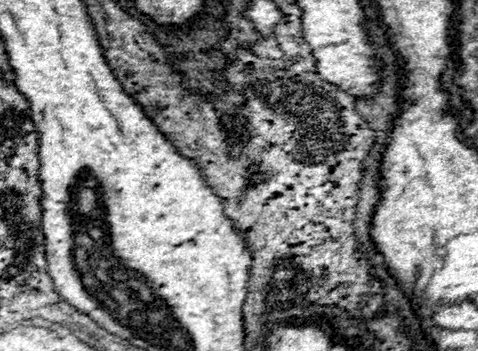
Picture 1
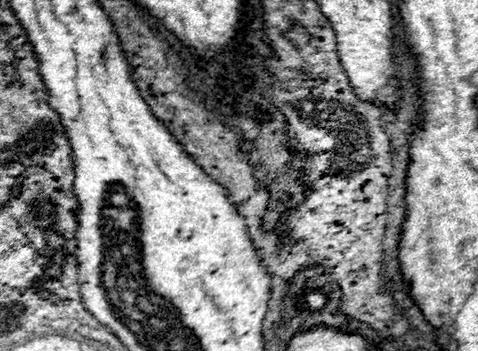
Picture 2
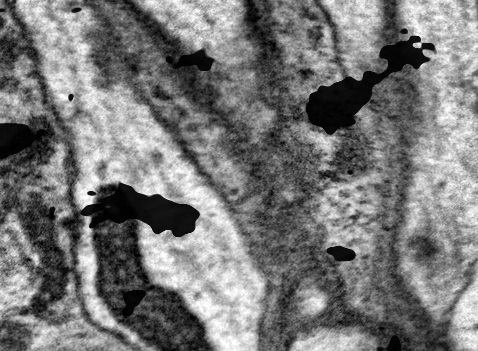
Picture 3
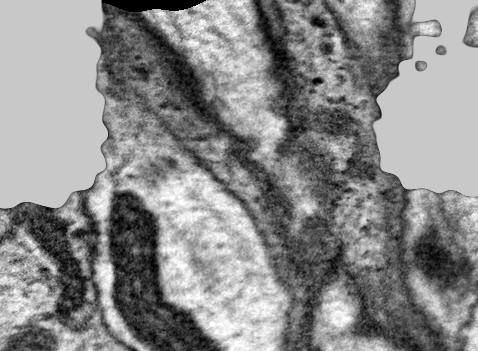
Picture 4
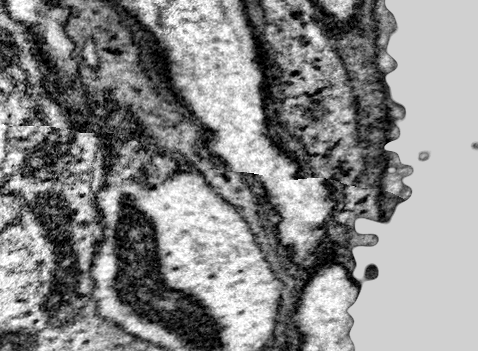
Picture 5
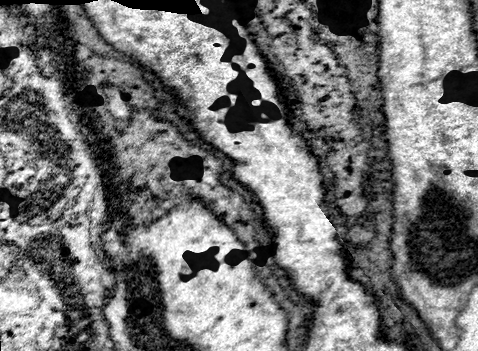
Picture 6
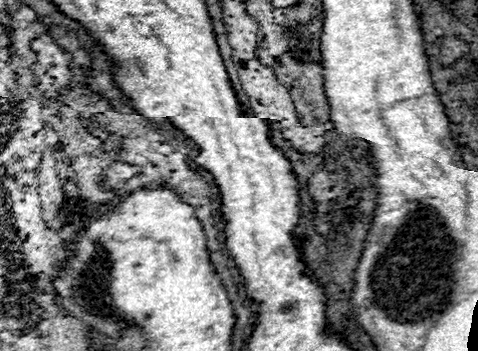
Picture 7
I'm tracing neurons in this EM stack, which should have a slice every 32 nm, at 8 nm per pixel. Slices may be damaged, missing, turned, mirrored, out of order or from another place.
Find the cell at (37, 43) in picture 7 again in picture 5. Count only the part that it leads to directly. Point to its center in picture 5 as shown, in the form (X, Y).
(89, 51)

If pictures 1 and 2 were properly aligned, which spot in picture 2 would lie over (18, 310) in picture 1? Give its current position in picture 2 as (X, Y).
(44, 317)

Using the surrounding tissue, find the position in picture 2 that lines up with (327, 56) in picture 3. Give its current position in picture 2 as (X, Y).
(329, 60)

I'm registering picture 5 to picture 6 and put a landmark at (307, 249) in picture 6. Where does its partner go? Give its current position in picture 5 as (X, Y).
(303, 232)

